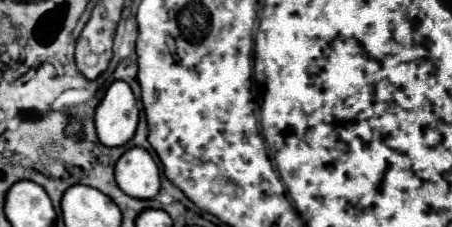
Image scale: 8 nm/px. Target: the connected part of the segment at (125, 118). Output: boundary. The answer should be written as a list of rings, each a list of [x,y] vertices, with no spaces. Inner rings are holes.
[[[114,81],[94,115],[96,133],[102,145],[120,147],[128,143],[138,125],[138,105],[128,83]]]

